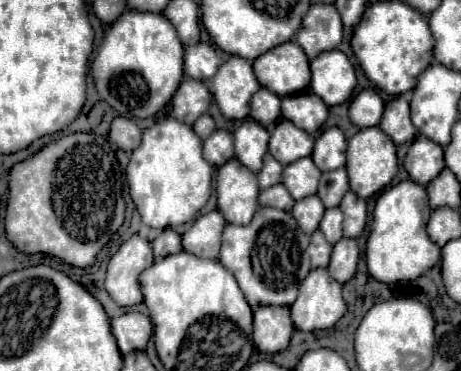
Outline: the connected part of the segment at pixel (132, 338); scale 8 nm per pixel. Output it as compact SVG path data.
M131 311L111 319L111 331L113 331L113 337L117 339L121 353L127 355L133 351L143 351L147 347L153 325L147 315Z

